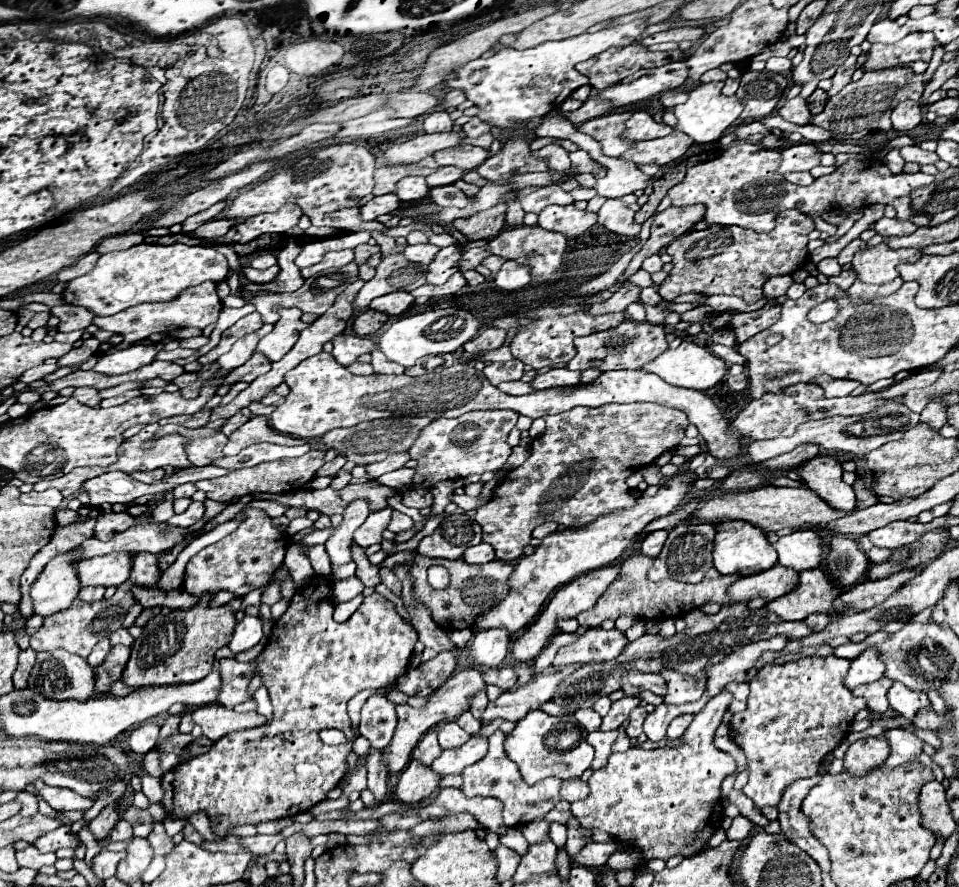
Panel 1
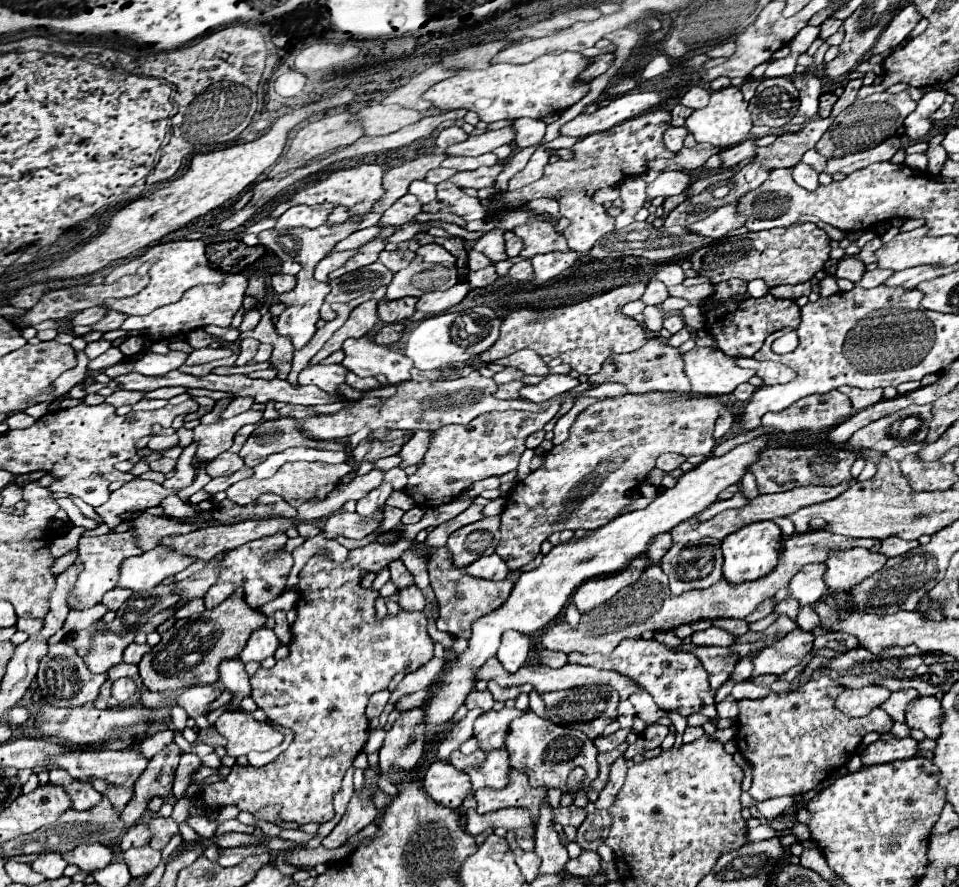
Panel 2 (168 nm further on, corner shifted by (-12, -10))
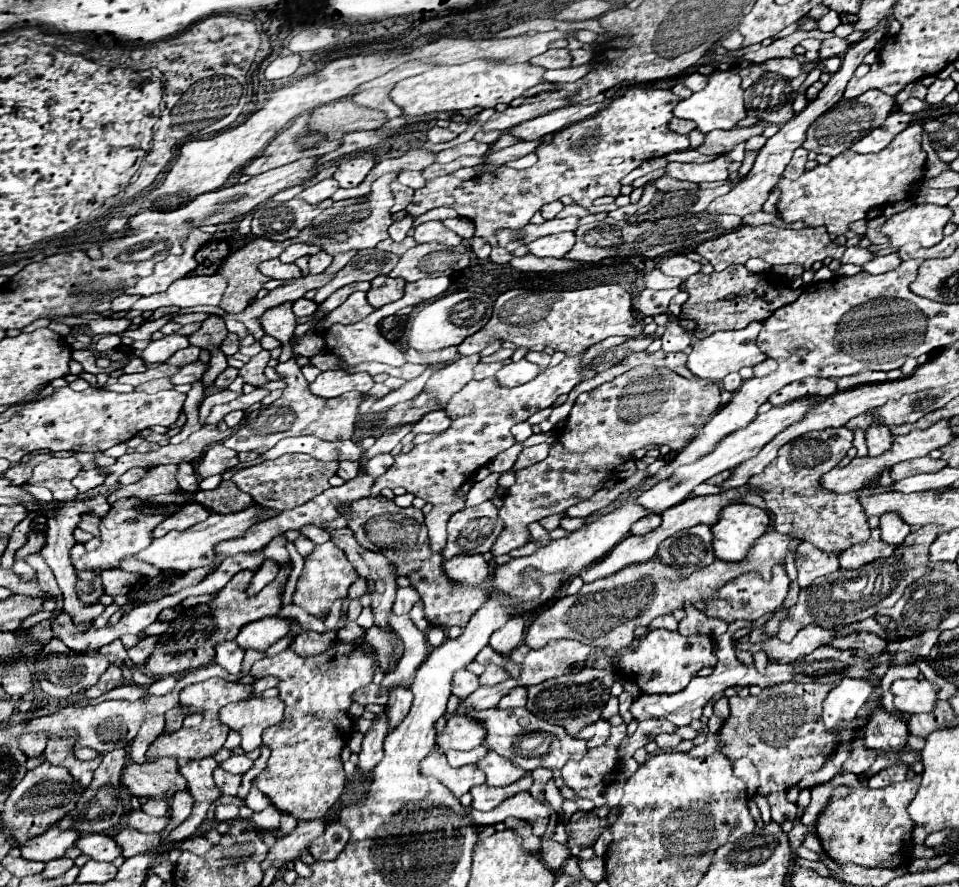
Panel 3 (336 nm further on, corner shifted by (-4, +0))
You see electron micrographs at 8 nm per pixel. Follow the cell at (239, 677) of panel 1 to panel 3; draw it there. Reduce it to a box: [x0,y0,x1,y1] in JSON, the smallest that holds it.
[215,641,245,675]

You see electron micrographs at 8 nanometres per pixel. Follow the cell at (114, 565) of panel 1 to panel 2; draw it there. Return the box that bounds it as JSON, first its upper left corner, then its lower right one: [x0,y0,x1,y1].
[119,547,197,593]

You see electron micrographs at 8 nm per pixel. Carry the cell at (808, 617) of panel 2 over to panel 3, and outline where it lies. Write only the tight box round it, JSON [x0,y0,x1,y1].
[777,525,941,641]

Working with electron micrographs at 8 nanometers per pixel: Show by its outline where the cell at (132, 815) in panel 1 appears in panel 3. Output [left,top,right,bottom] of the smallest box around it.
[159,791,194,837]

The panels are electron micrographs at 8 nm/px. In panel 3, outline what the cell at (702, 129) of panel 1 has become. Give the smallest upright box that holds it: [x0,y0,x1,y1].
[673,71,747,135]

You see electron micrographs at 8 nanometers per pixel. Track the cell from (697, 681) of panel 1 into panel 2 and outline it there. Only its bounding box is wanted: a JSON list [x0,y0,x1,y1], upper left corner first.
[569,639,709,715]

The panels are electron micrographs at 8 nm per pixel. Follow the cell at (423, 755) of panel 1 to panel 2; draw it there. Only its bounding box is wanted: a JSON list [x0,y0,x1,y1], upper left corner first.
[437,707,485,761]

